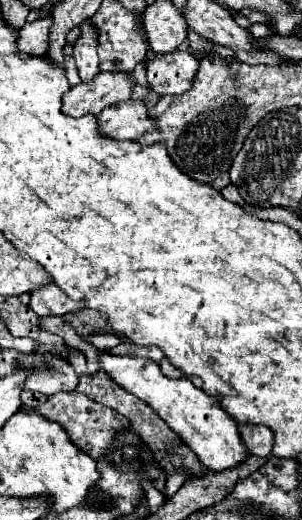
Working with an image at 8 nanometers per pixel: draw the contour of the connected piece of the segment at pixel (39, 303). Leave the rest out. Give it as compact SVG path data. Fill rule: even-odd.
M49 283L41 289L35 289L29 293L31 295L31 303L29 307L39 315L67 315L67 313L73 313L81 307L85 307L85 303L79 303L79 301L73 301L69 299L65 293L61 293L61 289L57 289L57 285Z

